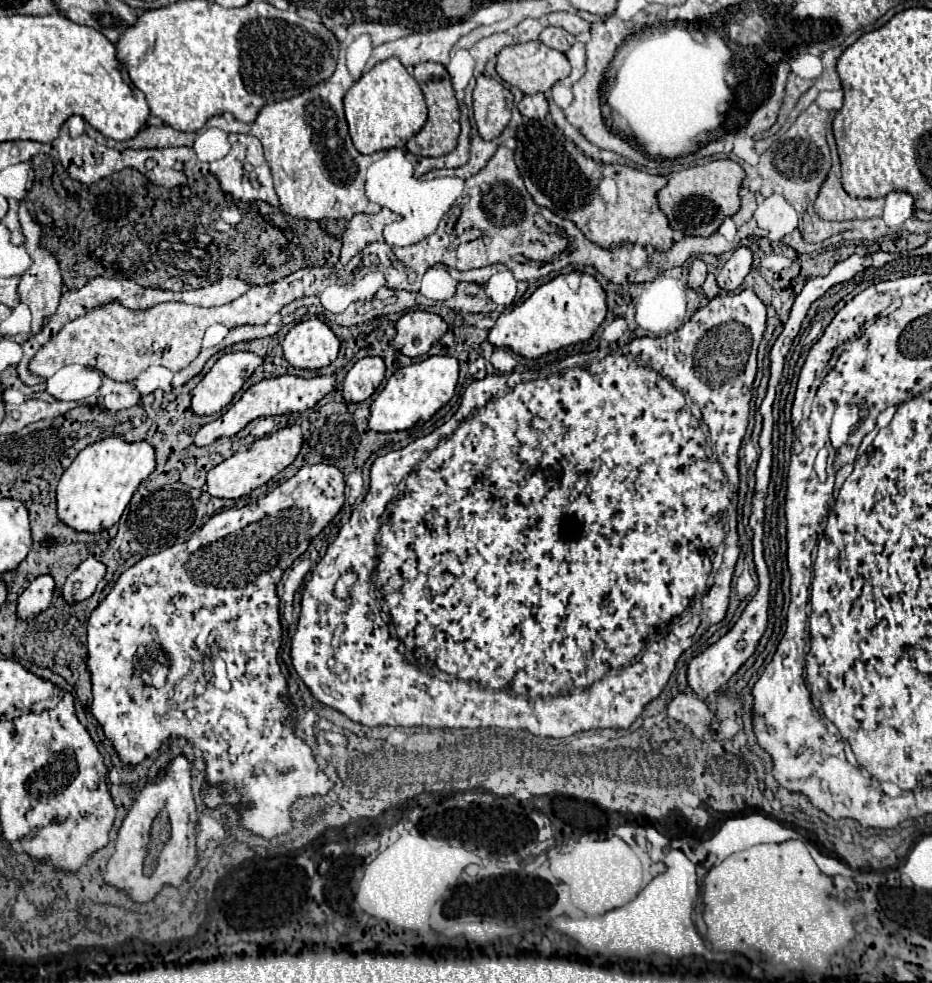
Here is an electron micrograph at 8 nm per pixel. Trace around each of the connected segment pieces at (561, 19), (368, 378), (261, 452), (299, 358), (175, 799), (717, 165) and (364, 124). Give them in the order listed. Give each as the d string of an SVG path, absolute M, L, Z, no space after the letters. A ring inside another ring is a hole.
M560 11L560 13L550 13L548 15L548 23L554 27L562 27L566 31L570 31L572 35L584 33L590 29L590 23L584 21L578 13L574 11Z
M364 357L354 363L344 379L344 399L348 403L360 403L368 399L384 379L382 357Z
M298 425L284 427L274 435L262 437L252 445L248 445L244 451L234 453L232 457L224 459L222 463L218 463L214 469L208 471L208 493L212 497L222 499L238 499L242 495L248 495L256 487L264 485L268 479L278 475L282 469L286 469L290 463L294 463L300 449L302 449L302 433Z
M318 317L296 323L284 337L284 357L300 369L322 369L330 365L340 351L340 339Z
M176 755L174 759L168 761L166 769L160 771L152 783L146 783L140 795L132 801L130 811L122 827L118 829L116 851L106 865L106 875L104 875L106 883L118 889L126 889L128 895L140 903L150 901L162 889L162 885L178 887L186 879L190 869L196 865L196 839L194 839L196 821L198 821L198 815L196 815L196 805L192 799L192 789L190 789L190 763L186 761L184 755ZM162 807L168 809L170 823L172 823L170 841L164 845L164 851L158 855L158 867L154 869L154 873L144 875L144 859L148 853L150 825Z
M718 159L706 165L688 167L668 175L668 185L658 191L658 205L666 215L670 227L680 235L712 235L718 225L734 215L740 207L740 183L744 179L744 169L732 159Z
M396 57L374 65L346 91L344 111L354 147L362 155L372 155L392 147L404 149L406 141L426 123L426 103L422 89Z

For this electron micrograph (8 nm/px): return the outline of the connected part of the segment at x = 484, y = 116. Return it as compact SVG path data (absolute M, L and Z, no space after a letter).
M480 75L474 87L474 121L482 139L494 139L510 121L512 93L496 79Z

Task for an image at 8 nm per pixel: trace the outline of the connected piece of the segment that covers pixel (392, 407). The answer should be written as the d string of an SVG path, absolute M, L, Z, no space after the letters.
M428 357L414 365L398 369L382 389L382 393L370 405L368 425L378 433L394 433L410 429L418 421L428 421L438 409L442 409L454 395L458 381L458 361L454 357Z

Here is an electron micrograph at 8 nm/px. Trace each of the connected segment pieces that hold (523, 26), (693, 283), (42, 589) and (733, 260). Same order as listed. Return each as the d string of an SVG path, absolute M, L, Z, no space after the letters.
M524 19L518 25L518 41L526 43L526 41L532 41L532 39L538 39L542 29L544 27L542 27L542 23L538 19Z
M694 259L694 261L690 263L688 285L690 285L692 289L700 289L700 287L704 285L704 281L706 281L706 275L708 275L706 267L708 267L708 265L706 265L702 259Z
M40 575L34 579L28 589L18 597L18 617L20 619L32 619L38 613L46 611L52 601L54 591L54 579L52 575Z
M738 247L722 267L722 273L716 275L716 281L724 291L734 291L742 285L750 269L752 269L752 251L748 247Z

